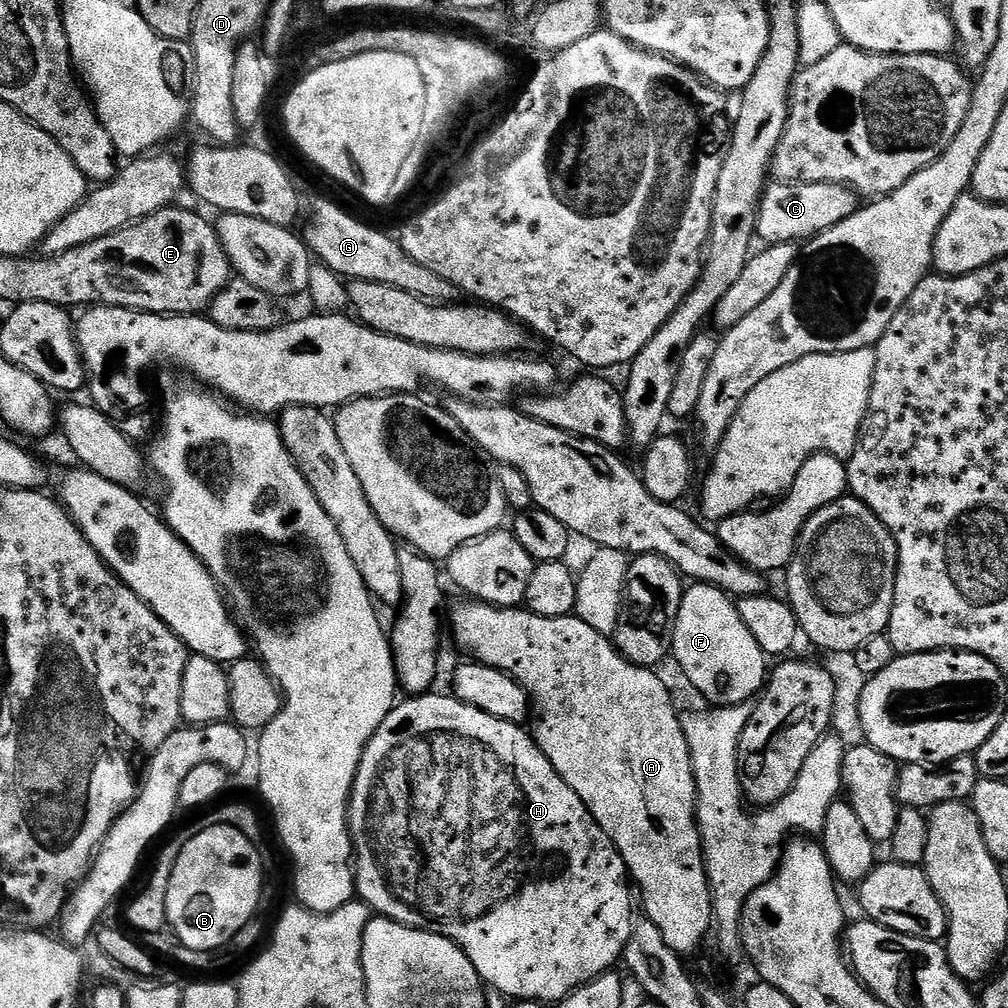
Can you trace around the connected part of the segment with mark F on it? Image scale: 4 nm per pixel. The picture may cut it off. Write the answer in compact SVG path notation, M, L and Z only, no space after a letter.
M699 582L693 583L690 587L685 589L683 602L680 604L679 614L676 616L674 623L675 632L672 635L672 656L677 660L683 674L687 680L712 704L713 707L737 707L740 703L748 700L751 701L764 687L768 677L768 657L758 646L758 642L754 639L754 634L747 629L746 624L742 622L741 616L738 614L735 601L728 596L727 593L721 591L720 588L714 587L712 584L701 584Z

